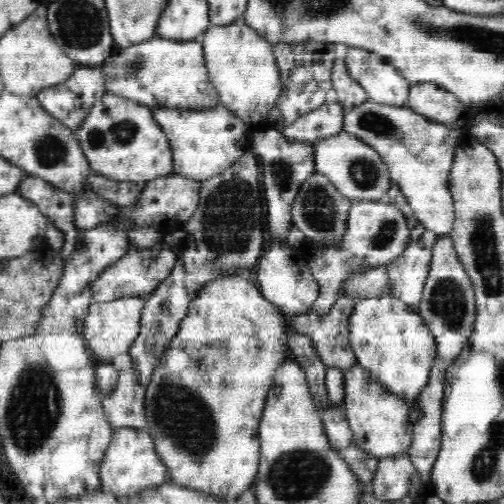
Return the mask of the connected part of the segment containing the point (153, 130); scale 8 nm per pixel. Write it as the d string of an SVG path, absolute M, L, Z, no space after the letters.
M106 93L89 109L84 120L77 126L75 133L89 166L98 175L142 184L154 177L173 173L173 154L167 136L156 119L153 118L152 109L142 103Z

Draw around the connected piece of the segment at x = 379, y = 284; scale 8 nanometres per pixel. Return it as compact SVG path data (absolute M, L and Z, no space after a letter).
M376 267L352 276L344 284L343 295L354 300L390 296L390 279L386 267Z

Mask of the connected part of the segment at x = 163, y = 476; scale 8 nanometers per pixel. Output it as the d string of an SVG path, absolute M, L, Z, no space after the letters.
M129 426L113 430L113 436L109 440L108 448L105 449L104 456L101 458L99 475L101 478L101 489L115 493L121 501L124 501L130 493L140 492L146 488L153 488L158 484L164 484L165 481L172 481L169 478L168 469L164 466L162 459L155 450L154 440L150 437L147 430L134 429Z

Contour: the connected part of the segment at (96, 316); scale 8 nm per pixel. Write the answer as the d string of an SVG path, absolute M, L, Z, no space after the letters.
M122 297L114 301L92 301L85 315L83 337L88 348L100 362L111 363L118 355L128 353L134 340L139 336L141 313L145 308L146 297Z

